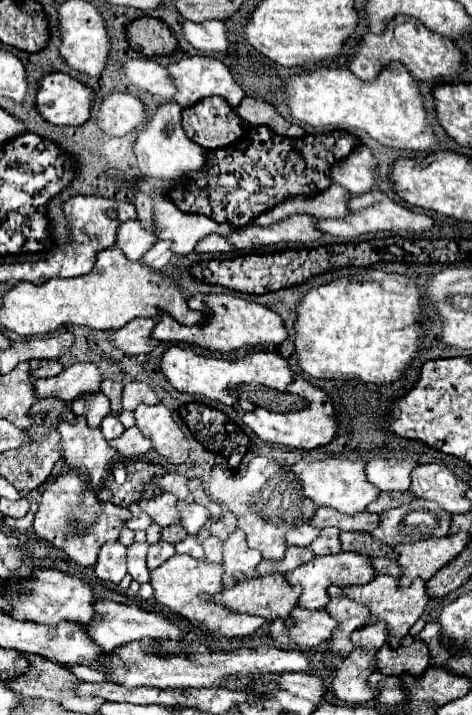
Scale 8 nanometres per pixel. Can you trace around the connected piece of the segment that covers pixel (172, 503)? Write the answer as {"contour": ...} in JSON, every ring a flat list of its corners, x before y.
{"contour":[[162,493,154,499,142,499,138,505,152,517,154,523,168,527,168,525,174,525,180,521,180,513,176,511,176,501,178,501,176,495]]}

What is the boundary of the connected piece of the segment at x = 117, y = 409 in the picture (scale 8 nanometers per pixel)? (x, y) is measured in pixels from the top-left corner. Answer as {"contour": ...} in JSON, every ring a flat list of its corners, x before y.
{"contour":[[106,379,102,383,100,391,110,399,110,403,112,403,112,415,120,415,122,413,122,403,120,403,120,399,122,399,122,383]]}

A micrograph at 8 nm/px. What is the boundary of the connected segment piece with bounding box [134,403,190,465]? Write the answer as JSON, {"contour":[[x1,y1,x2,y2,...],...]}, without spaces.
{"contour":[[140,405,134,411,136,427,150,437,154,449,166,457,172,465,186,463,188,459,188,439,180,431,178,423,172,417,172,411,164,405]]}

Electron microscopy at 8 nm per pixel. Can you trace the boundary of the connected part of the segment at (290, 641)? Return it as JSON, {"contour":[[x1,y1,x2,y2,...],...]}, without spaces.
{"contour":[[296,607,296,611,292,611,288,617,270,623,270,637,278,641,282,647,306,649,316,647,322,641,328,641,332,637,334,627,336,619,332,619,328,611,308,611]]}

